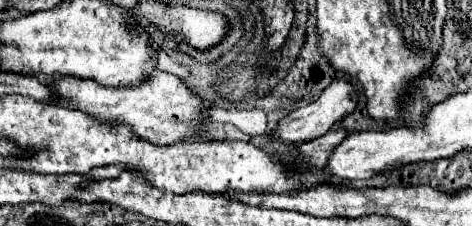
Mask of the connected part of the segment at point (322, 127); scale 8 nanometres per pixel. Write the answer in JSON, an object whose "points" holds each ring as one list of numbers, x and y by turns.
{"points":[[335,79,335,81,319,95,317,101,307,103,307,105,299,107,299,109,291,111,287,117,283,117,283,119,277,123,275,131,273,131,273,139,281,139,281,141,285,141,285,143,295,143,295,145,305,143,305,141,313,141,313,139,317,139,317,137,325,135,325,133,333,127,333,123,341,121,341,119,343,119,345,115,349,115,355,107,357,107,357,91,355,91,355,87,353,87,351,83,347,83,347,81,343,81,343,79]]}

